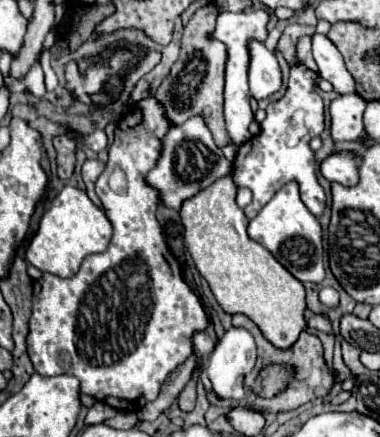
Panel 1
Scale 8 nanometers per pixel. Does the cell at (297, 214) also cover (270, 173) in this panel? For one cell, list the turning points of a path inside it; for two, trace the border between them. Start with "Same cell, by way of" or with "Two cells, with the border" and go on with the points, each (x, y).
Two cells, with the border (261, 209), (275, 196), (276, 191), (283, 188), (286, 183), (296, 182), (298, 183), (303, 204), (305, 204), (313, 216), (319, 219)

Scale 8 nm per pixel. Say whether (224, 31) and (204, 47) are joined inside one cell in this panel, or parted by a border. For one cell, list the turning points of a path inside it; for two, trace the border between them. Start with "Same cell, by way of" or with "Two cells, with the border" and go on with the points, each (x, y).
Two cells, with the border (221, 7), (217, 14), (215, 29), (211, 32), (210, 37), (213, 40), (222, 42), (227, 53), (223, 106), (225, 124)

